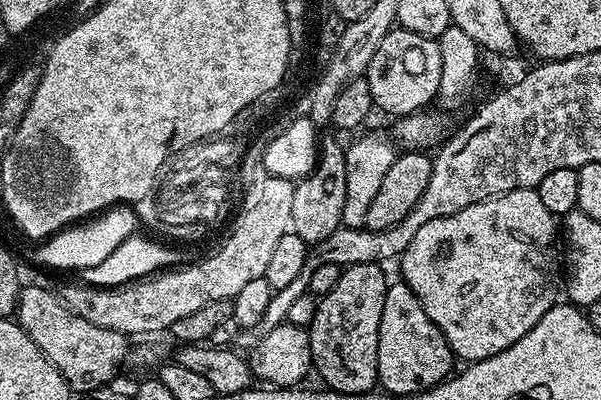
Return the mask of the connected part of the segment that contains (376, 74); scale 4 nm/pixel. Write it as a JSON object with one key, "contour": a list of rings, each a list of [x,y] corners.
{"contour":[[[392,29],[384,41],[380,41],[380,49],[376,49],[372,65],[368,65],[364,77],[368,81],[368,89],[372,89],[375,108],[379,112],[387,111],[390,117],[401,117],[429,108],[430,102],[437,100],[441,76],[438,40],[420,37],[420,33]]]}

